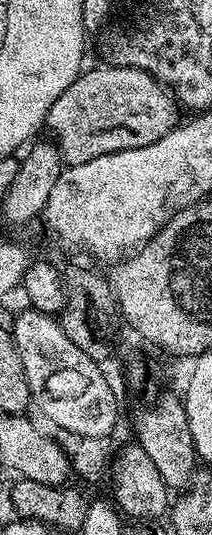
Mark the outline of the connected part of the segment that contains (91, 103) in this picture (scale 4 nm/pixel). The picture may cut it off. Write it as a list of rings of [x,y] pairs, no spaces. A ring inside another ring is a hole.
[[[107,65],[83,70],[82,74],[56,97],[56,105],[46,115],[45,130],[51,131],[53,142],[57,143],[62,152],[63,160],[69,165],[76,166],[88,162],[102,154],[116,153],[120,150],[140,149],[141,146],[151,145],[160,140],[166,133],[178,126],[180,107],[173,98],[162,99],[164,87],[157,79],[139,68]]]

